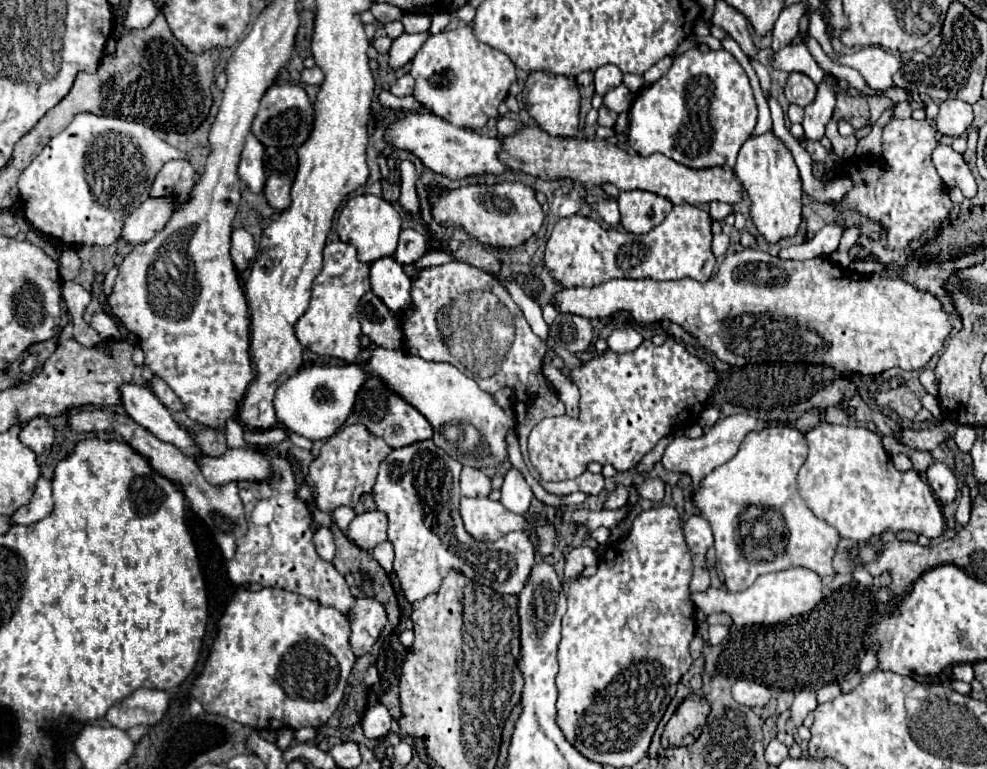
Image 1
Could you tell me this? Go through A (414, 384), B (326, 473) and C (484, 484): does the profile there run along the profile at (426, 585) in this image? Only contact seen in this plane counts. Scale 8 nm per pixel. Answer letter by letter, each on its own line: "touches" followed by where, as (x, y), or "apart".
A: touches (446, 452)
B: touches (378, 470)
C: touches (459, 482)

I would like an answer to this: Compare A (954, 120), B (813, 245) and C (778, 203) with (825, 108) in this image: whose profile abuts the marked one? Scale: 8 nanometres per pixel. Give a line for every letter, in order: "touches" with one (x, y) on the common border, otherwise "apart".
A: apart
B: apart
C: apart

